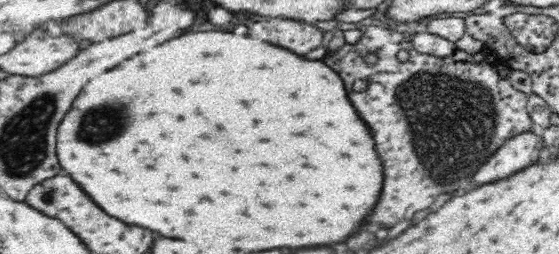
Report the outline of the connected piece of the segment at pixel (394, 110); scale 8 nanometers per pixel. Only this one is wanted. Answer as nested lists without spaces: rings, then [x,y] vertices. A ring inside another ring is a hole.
[[[370,26],[366,31],[363,31],[363,35],[356,44],[344,45],[344,59],[342,59],[342,71],[340,71],[340,57],[338,57],[338,50],[330,51],[326,57],[324,57],[324,63],[328,67],[334,67],[334,71],[338,71],[338,75],[342,77],[342,81],[346,83],[346,91],[350,95],[350,101],[354,103],[358,115],[364,119],[364,123],[368,123],[372,135],[374,135],[374,145],[376,145],[376,151],[378,151],[378,157],[382,159],[382,167],[384,167],[384,191],[382,191],[382,197],[378,197],[378,203],[376,203],[376,209],[374,213],[370,213],[370,219],[366,219],[366,223],[382,223],[382,225],[394,225],[394,223],[400,223],[400,221],[410,221],[414,217],[414,213],[422,211],[422,209],[430,209],[430,205],[436,201],[436,197],[440,197],[442,193],[454,193],[454,191],[468,191],[468,185],[472,183],[472,177],[476,173],[482,164],[486,163],[489,157],[494,155],[495,151],[502,147],[509,139],[512,139],[515,135],[520,135],[522,132],[538,132],[538,128],[533,123],[530,114],[526,110],[526,101],[528,96],[523,92],[512,88],[512,85],[506,78],[500,78],[498,71],[494,67],[494,62],[489,60],[489,55],[485,51],[470,55],[464,50],[456,50],[452,55],[445,58],[437,58],[432,55],[426,55],[426,53],[420,53],[413,48],[411,41],[406,41],[406,37],[402,34],[402,29],[390,30],[379,26]],[[398,51],[408,51],[409,58],[407,62],[400,62],[396,57]],[[373,54],[376,56],[374,65],[369,65],[367,57]],[[356,79],[368,79],[369,86],[366,91],[362,93],[356,93],[352,91],[352,85]]]

